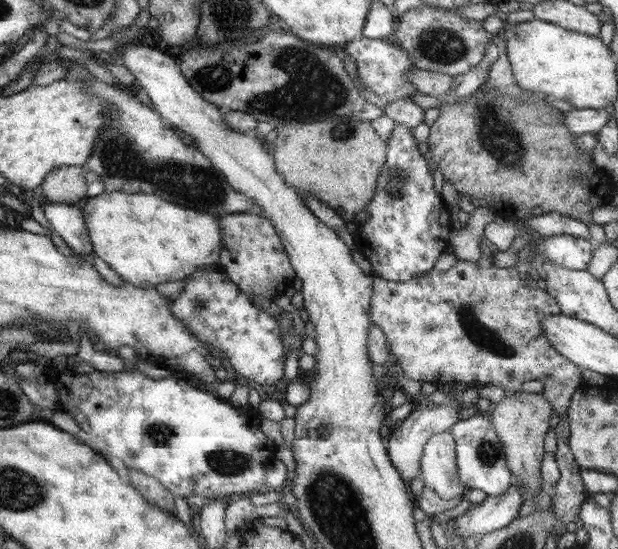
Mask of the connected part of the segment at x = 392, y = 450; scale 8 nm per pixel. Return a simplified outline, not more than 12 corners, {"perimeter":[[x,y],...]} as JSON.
{"perimeter":[[417,403],[388,441],[405,483],[421,475],[432,435],[461,421],[465,405]]}

